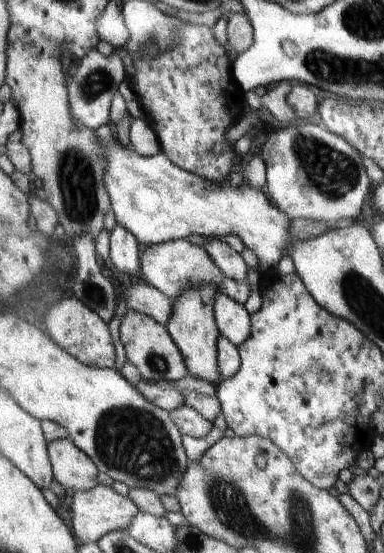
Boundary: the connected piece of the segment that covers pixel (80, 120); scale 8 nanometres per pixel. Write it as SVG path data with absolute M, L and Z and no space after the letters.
M96 49L87 51L78 62L78 68L74 75L67 78L67 91L69 91L69 107L71 107L71 117L77 127L89 127L97 129L101 125L111 123L109 109L113 97L119 93L117 87L125 79L129 79L129 74L123 60L117 50L113 55L105 57Z

